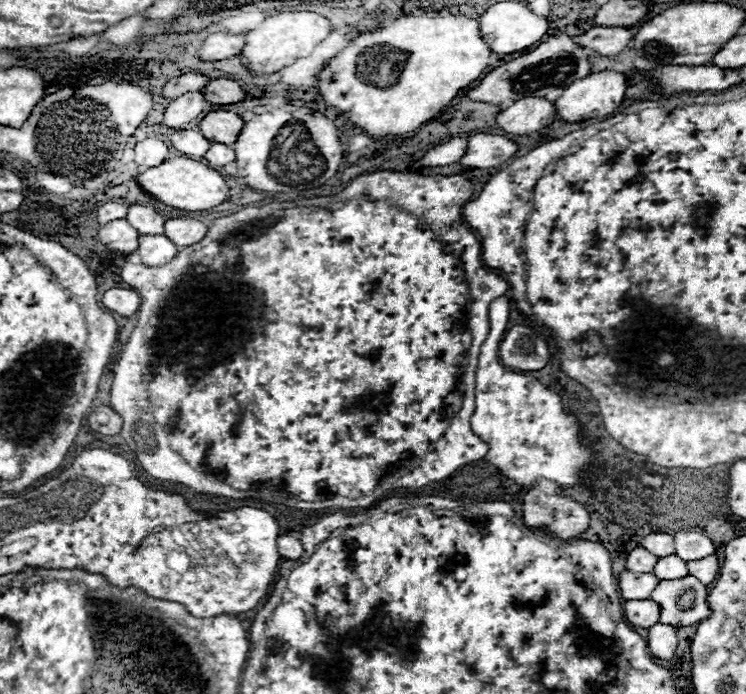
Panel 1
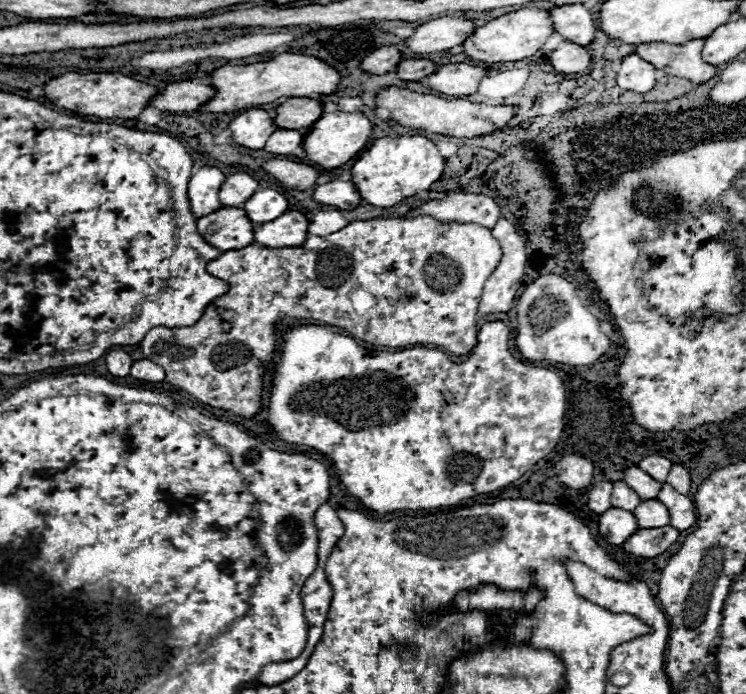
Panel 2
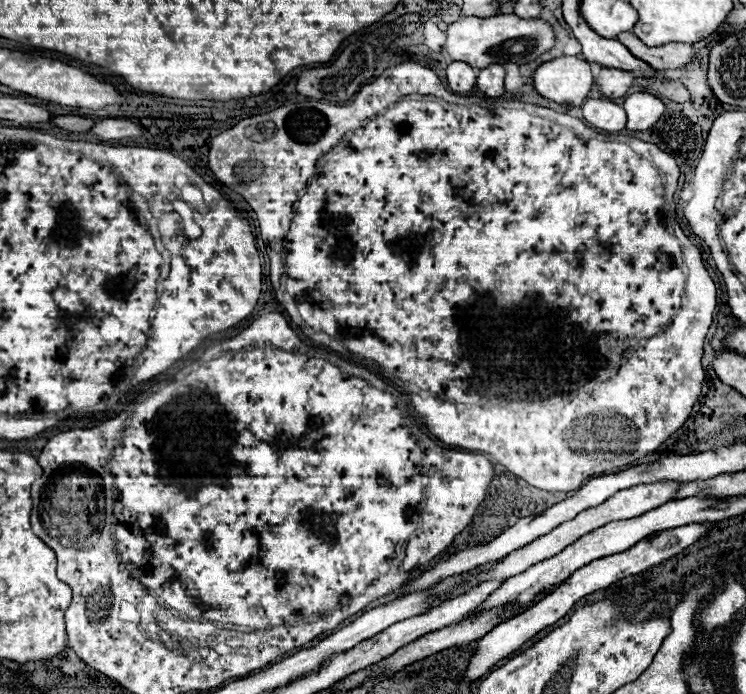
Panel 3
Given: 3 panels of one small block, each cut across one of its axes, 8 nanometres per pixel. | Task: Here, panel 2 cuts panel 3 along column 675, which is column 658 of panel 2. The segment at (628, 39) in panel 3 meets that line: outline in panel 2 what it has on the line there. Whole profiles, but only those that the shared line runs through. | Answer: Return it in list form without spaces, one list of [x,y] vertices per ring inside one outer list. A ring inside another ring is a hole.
[[[692,40],[680,46],[672,46],[666,42],[636,46],[636,54],[650,62],[656,70],[664,70],[666,74],[686,78],[694,84],[702,84],[714,76],[714,66],[706,64],[700,58],[700,50],[702,40]]]

